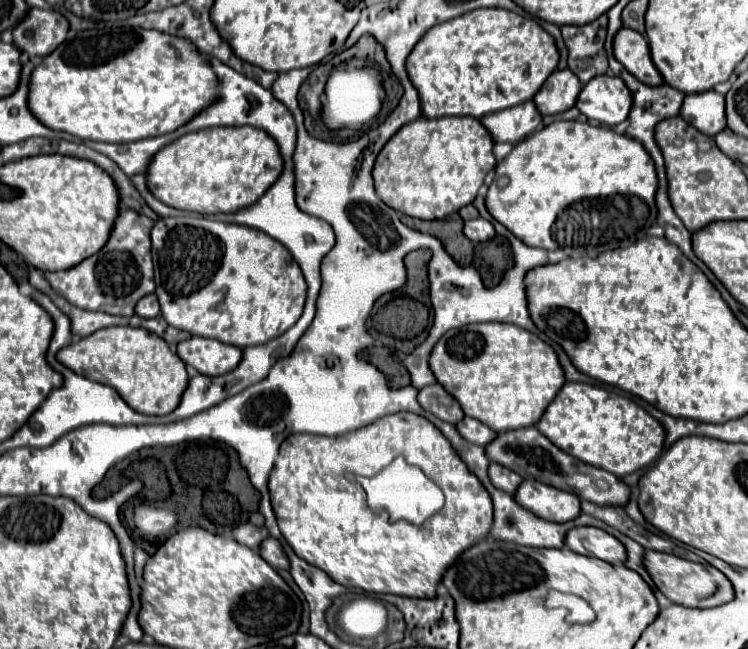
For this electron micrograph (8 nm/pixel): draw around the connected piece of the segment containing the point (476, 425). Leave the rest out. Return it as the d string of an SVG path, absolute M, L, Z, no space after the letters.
M464 416L458 424L456 424L460 436L472 444L478 444L478 446L484 446L488 444L488 440L492 440L496 436L496 432L492 432L488 426L484 426L482 422L478 420L472 420L468 416Z

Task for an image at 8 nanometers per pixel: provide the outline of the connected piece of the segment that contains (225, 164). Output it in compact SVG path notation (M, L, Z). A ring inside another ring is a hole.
M220 126L184 134L152 156L146 170L148 190L164 204L196 212L236 212L254 204L280 176L282 158L276 142L260 128Z

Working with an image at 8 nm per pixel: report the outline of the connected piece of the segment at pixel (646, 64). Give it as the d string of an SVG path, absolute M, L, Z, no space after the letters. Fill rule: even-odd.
M620 28L614 36L614 58L640 82L654 86L660 80L660 72L654 68L650 58L648 42L642 34L630 28Z

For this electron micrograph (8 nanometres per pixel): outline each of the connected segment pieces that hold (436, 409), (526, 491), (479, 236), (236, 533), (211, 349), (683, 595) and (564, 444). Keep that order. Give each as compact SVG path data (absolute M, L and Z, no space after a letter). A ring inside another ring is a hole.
M438 384L424 386L418 392L418 402L426 412L432 412L436 418L450 424L456 424L464 416L464 412L460 410L460 404Z
M524 480L518 486L514 498L522 508L550 522L568 522L580 516L580 500L576 494L556 490L544 482Z
M476 218L476 220L468 220L464 224L464 234L472 240L472 242L486 242L490 238L494 238L494 226L484 220L484 218Z
M240 524L232 530L232 536L236 542L256 550L256 546L260 546L260 542L268 536L268 530L264 526L252 526L252 524Z
M192 336L180 342L176 352L184 364L206 376L226 374L234 370L242 360L242 348L228 346L220 340L210 340L202 336Z
M646 550L644 566L646 566L650 578L654 580L656 588L674 604L682 604L682 606L690 606L690 608L714 608L714 606L720 606L720 604L732 600L732 584L728 582L728 578L722 572L718 572L710 564L694 564L694 562L688 562L688 560L672 556L672 554Z
M566 382L536 422L536 428L566 454L604 468L618 478L650 466L664 444L664 428L648 412L624 396L584 382Z

